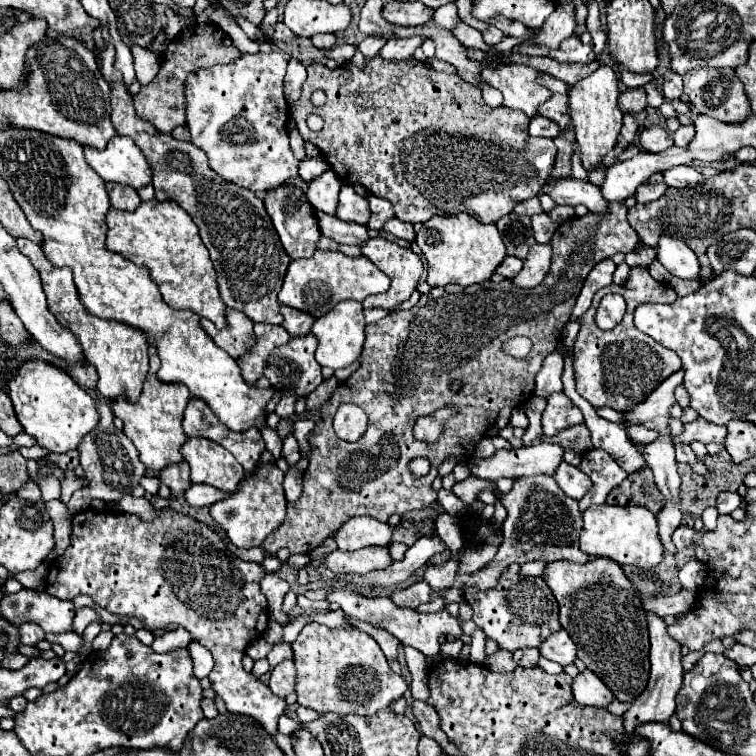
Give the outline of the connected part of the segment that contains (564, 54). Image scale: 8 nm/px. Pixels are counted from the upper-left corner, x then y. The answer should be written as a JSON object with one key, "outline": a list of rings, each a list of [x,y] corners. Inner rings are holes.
{"outline":[[[568,37],[560,43],[558,49],[550,49],[548,57],[556,61],[570,61],[570,63],[590,63],[594,61],[594,51],[590,45],[584,45],[578,37]]]}

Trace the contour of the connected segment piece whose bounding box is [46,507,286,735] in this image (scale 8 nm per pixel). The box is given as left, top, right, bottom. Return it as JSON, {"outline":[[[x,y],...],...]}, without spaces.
{"outline":[[[170,507],[160,509],[152,521],[142,521],[138,515],[130,513],[86,509],[72,517],[72,535],[66,553],[50,563],[46,593],[62,601],[74,599],[76,595],[88,595],[110,613],[142,619],[150,631],[162,629],[170,623],[188,629],[192,639],[202,643],[214,657],[214,669],[208,679],[216,695],[226,703],[226,709],[230,713],[254,717],[274,735],[278,731],[278,719],[284,713],[286,701],[270,693],[270,687],[252,673],[246,673],[242,665],[248,643],[262,637],[268,625],[268,601],[260,591],[260,579],[264,575],[266,571],[262,565],[242,561],[232,555],[220,535],[206,523],[182,515]]]}

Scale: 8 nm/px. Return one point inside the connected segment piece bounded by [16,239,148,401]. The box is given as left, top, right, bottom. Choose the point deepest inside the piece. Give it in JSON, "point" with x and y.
{"point":[119,352]}

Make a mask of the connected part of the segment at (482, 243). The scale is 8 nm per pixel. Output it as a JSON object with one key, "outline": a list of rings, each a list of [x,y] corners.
{"outline":[[[468,213],[432,217],[430,221],[422,223],[420,231],[416,233],[416,243],[422,249],[426,261],[426,281],[430,287],[446,287],[448,283],[468,287],[488,281],[506,257],[506,247],[502,245],[496,225],[484,225]]]}

